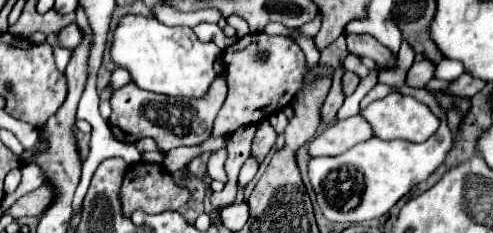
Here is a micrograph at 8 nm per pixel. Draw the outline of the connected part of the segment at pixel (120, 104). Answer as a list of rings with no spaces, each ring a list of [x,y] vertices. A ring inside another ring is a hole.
[[[217,77],[213,85],[209,87],[209,93],[205,97],[165,97],[155,95],[151,91],[141,91],[135,83],[127,83],[121,89],[117,89],[111,97],[113,113],[109,117],[109,127],[117,141],[123,143],[135,143],[143,137],[151,137],[157,143],[157,149],[167,153],[175,147],[191,147],[199,145],[209,139],[213,121],[221,109],[223,93],[227,93],[227,83],[223,77]]]

